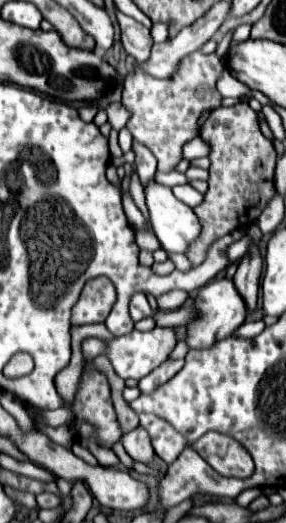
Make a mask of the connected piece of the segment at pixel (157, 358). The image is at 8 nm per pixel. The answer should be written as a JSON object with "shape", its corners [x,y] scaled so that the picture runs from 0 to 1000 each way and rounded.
{"shape":[[[535,627],[521,635],[486,635],[465,631],[458,639],[395,646],[395,650],[353,650],[353,646],[297,646],[283,654],[283,669],[290,669],[290,685],[311,692],[339,681],[374,681],[381,692],[395,696],[409,719],[423,719],[430,727],[444,723],[472,723],[493,727],[500,719],[514,719],[528,707],[542,707],[556,696],[570,696],[591,681],[591,673],[612,662],[612,635],[598,627]]]}

